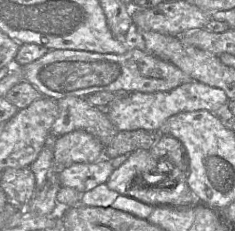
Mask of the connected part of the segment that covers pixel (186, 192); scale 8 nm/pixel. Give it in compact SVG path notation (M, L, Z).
M138 149L130 153L127 160L115 169L110 175L107 186L121 195L133 197L143 203L156 206L174 206L184 207L185 205L196 200L196 196L190 189L186 177L173 167L173 171L169 170L168 177L153 178L151 173L154 171L160 159L154 157L149 150Z

